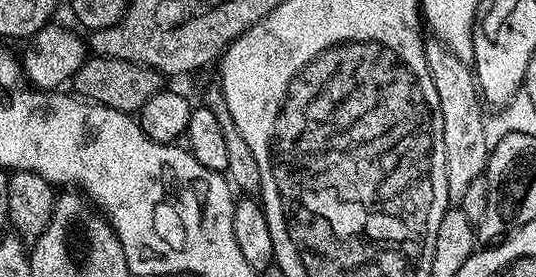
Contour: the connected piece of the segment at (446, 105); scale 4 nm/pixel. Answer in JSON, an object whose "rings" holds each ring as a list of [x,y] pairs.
{"rings":[[[436,37],[424,42],[426,65],[430,77],[437,89],[438,101],[441,103],[442,134],[444,136],[446,155],[446,191],[448,202],[462,204],[466,188],[482,176],[487,168],[489,138],[486,132],[486,120],[481,115],[481,97],[478,92],[474,72],[468,62],[457,58],[453,51]]]}

